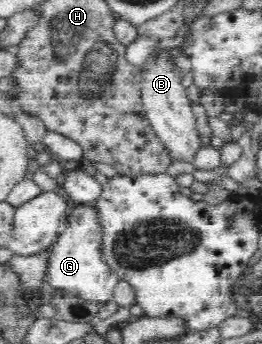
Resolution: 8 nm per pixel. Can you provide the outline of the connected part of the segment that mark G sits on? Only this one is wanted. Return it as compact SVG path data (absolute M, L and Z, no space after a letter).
M93 205L72 208L65 218L58 239L50 249L46 269L46 279L50 286L99 305L113 300L114 291L121 280L104 259L103 237L102 218Z

